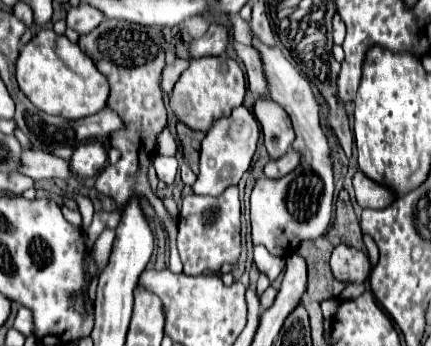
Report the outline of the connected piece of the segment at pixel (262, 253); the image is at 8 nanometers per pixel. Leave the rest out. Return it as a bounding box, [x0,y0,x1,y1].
[254,245,284,281]

